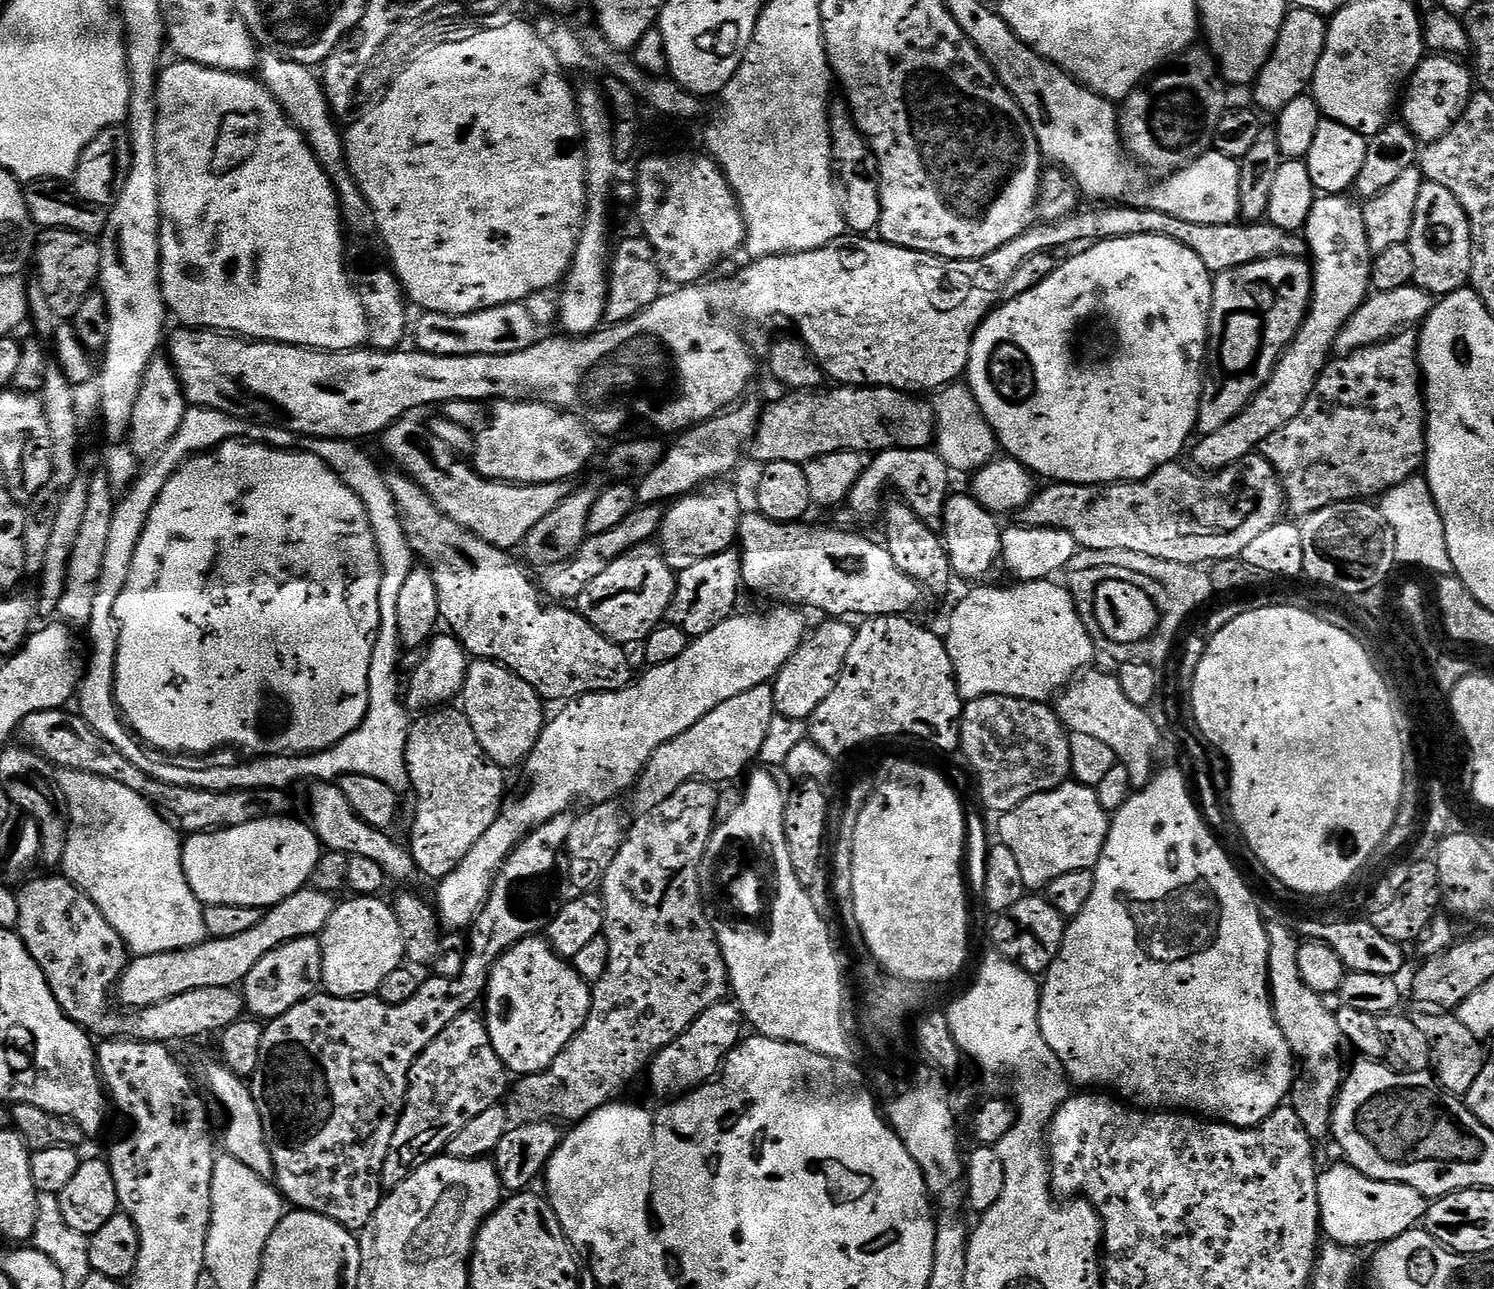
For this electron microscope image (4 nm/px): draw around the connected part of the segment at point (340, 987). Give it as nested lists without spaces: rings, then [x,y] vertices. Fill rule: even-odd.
[[[356,896],[343,904],[337,903],[330,922],[319,937],[322,958],[322,988],[329,996],[370,996],[379,993],[382,982],[395,968],[405,963],[402,926],[398,926],[395,907],[384,898]]]

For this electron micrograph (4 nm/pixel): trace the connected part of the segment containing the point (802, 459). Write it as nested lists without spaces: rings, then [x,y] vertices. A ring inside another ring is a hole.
[[[836,386],[833,392],[829,390],[800,390],[795,394],[784,394],[781,400],[773,402],[769,408],[765,407],[760,414],[760,422],[756,425],[755,435],[750,441],[750,452],[756,460],[760,460],[761,465],[773,464],[774,462],[794,462],[795,464],[807,464],[809,460],[834,454],[835,452],[858,452],[861,454],[875,454],[885,452],[887,448],[926,448],[933,443],[936,434],[936,418],[934,408],[931,403],[923,404],[923,399],[907,392],[899,392],[897,388],[869,388],[867,386]]]

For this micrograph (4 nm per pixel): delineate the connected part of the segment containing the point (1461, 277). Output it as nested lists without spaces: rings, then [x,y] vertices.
[[[1426,182],[1418,194],[1418,206],[1414,210],[1414,222],[1412,223],[1412,234],[1410,247],[1416,262],[1415,287],[1428,293],[1433,298],[1443,298],[1469,283],[1468,279],[1474,276],[1474,233],[1472,221],[1468,218],[1468,212],[1460,203],[1458,198],[1446,186]]]

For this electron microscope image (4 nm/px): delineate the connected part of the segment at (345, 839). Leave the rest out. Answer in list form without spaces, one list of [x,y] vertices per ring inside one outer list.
[[[320,784],[312,794],[310,810],[312,812],[311,827],[319,837],[321,845],[332,852],[344,852],[349,858],[370,858],[370,862],[378,862],[382,866],[385,877],[392,880],[412,880],[418,876],[418,869],[411,851],[404,848],[391,835],[391,831],[370,826],[354,812],[345,794],[334,784]]]

